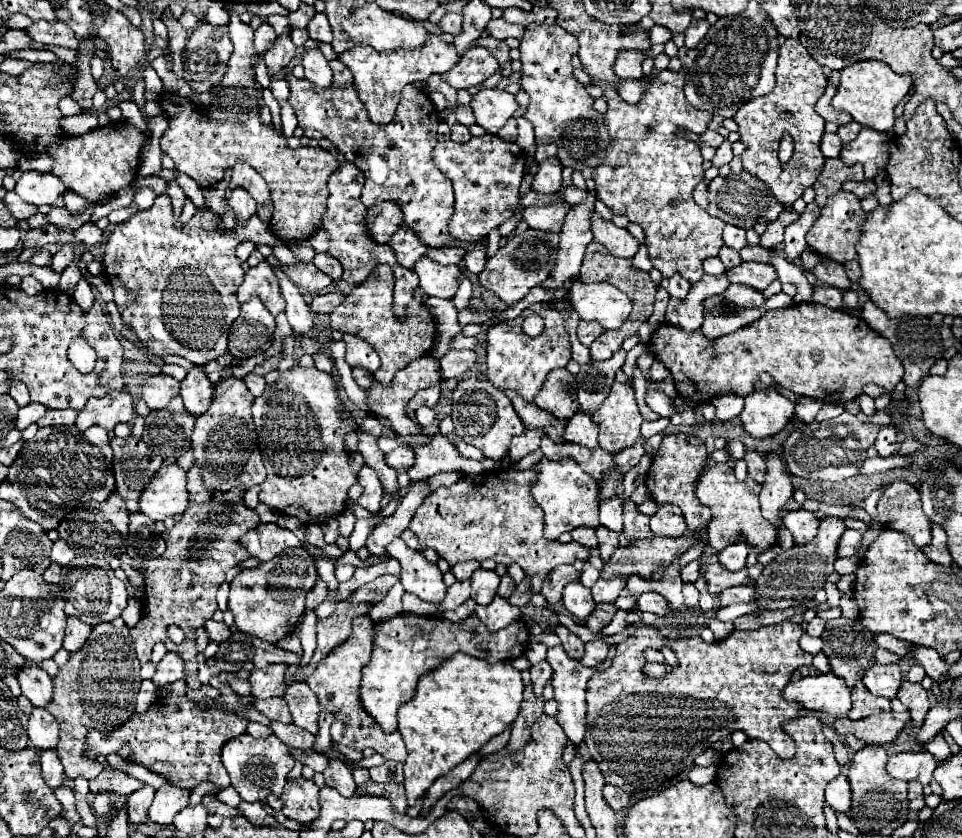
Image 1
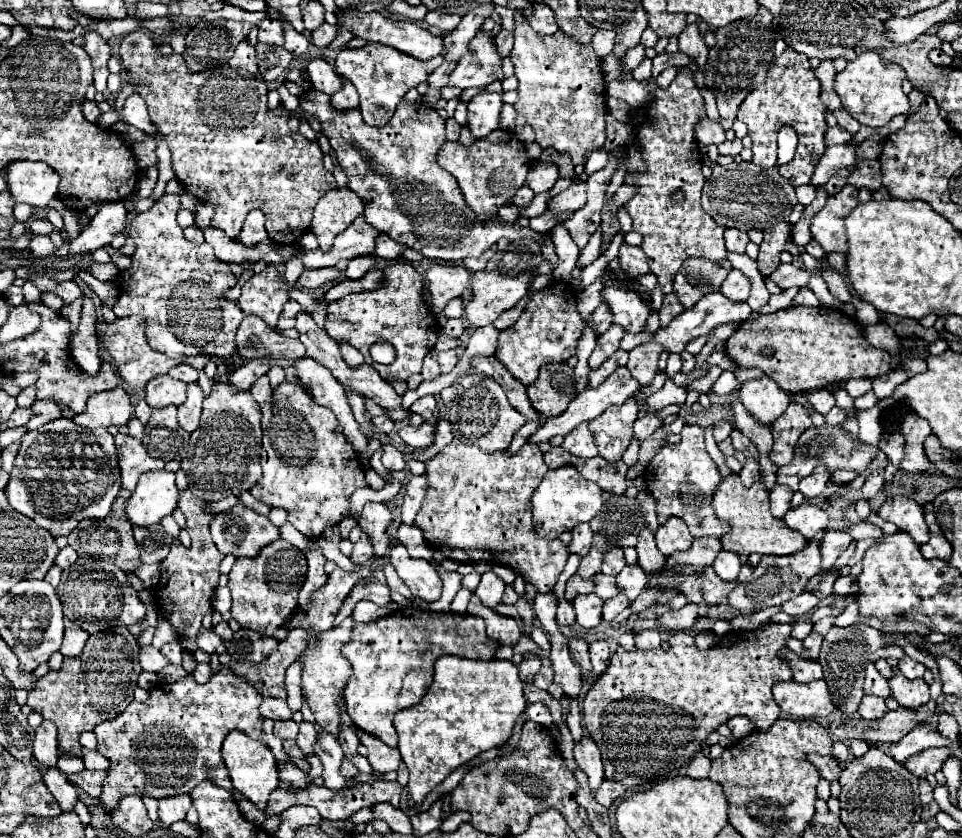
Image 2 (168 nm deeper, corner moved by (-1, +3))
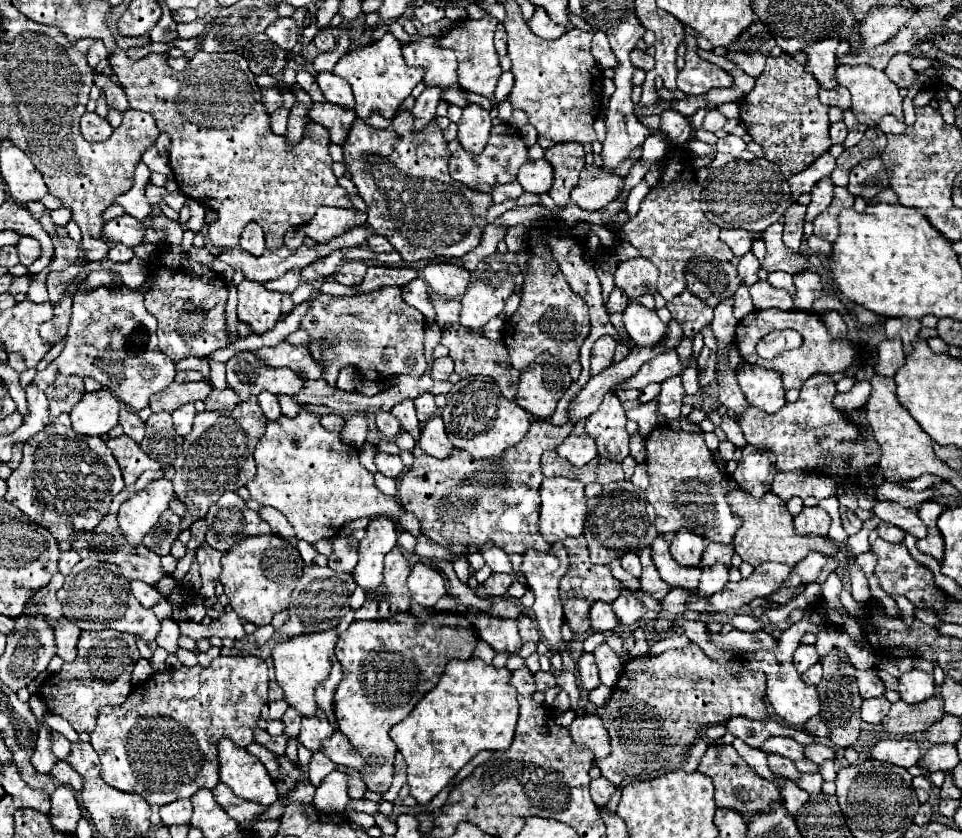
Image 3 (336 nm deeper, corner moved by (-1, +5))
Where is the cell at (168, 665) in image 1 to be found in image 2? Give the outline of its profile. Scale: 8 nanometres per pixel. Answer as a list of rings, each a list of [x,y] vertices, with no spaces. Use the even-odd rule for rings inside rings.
[[[179,642],[165,644],[165,646],[161,648],[161,654],[163,654],[171,664],[175,664],[175,666],[181,666],[181,662],[183,662],[183,648],[179,646]]]

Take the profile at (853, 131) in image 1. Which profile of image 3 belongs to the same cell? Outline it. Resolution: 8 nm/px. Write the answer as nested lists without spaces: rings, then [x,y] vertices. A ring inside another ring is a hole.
[[[837,86],[837,88],[831,88],[831,90],[819,88],[819,98],[821,98],[823,104],[839,106],[841,110],[847,110],[851,106],[851,94],[843,86]]]

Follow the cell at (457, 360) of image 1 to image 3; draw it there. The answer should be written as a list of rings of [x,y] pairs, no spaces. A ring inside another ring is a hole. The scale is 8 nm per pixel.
[[[449,356],[437,358],[437,360],[433,362],[431,372],[433,372],[433,378],[435,378],[435,380],[447,380],[449,374],[453,372],[453,360],[451,360]]]

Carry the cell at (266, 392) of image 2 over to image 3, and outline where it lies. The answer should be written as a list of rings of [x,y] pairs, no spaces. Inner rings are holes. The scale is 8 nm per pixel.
[[[261,392],[261,394],[257,396],[257,400],[259,400],[259,406],[261,406],[261,410],[263,410],[263,414],[265,414],[267,420],[279,420],[281,408],[279,408],[277,396],[273,396],[273,394],[269,394],[269,392]]]

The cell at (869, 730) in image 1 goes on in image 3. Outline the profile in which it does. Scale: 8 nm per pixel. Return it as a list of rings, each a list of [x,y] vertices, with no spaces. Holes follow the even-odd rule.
[[[939,694],[931,696],[921,704],[907,704],[899,700],[891,705],[887,718],[883,720],[883,728],[889,734],[905,736],[915,732],[925,732],[931,724],[943,718],[943,698]]]

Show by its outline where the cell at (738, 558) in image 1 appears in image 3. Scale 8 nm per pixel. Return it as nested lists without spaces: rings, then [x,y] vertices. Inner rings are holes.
[[[713,564],[713,566],[703,566],[701,568],[701,578],[699,578],[699,588],[695,594],[699,598],[709,598],[711,594],[719,592],[725,588],[727,578],[729,578],[729,568],[723,564]]]

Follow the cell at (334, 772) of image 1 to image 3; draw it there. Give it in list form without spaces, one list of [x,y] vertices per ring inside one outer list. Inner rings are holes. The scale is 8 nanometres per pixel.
[[[319,710],[315,716],[303,718],[301,732],[299,732],[299,742],[305,748],[309,748],[311,752],[319,752],[321,750],[321,740],[329,738],[331,734],[333,734],[333,728],[331,728],[325,712]]]

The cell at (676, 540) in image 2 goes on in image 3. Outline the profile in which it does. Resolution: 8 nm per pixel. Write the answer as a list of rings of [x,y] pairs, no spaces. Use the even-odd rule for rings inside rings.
[[[679,530],[671,542],[671,554],[681,566],[701,566],[705,540],[687,530]]]

